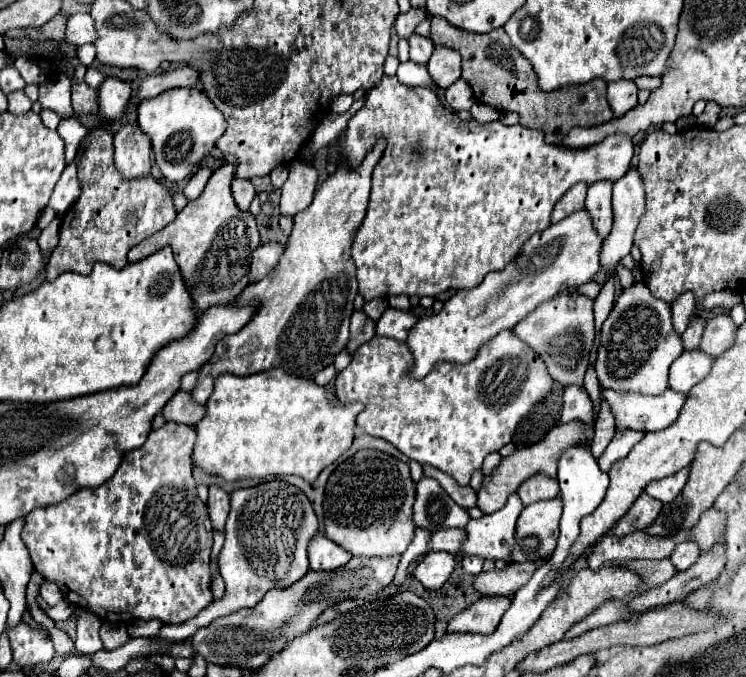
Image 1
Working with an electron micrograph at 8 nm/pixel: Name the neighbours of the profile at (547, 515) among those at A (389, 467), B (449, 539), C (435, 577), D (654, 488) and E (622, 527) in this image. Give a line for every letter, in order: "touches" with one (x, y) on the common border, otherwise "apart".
A: apart
B: apart
C: apart
D: apart
E: apart

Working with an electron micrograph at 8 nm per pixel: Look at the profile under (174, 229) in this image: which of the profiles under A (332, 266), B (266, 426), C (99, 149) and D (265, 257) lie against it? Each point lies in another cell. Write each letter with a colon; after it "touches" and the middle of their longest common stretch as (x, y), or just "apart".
A: touches (241, 290)
B: apart
C: touches (149, 235)
D: touches (250, 263)

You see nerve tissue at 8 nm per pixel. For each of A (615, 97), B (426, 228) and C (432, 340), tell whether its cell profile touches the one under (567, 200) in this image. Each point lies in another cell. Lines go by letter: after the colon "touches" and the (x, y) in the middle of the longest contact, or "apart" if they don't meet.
A: apart
B: touches (563, 195)
C: touches (567, 216)

